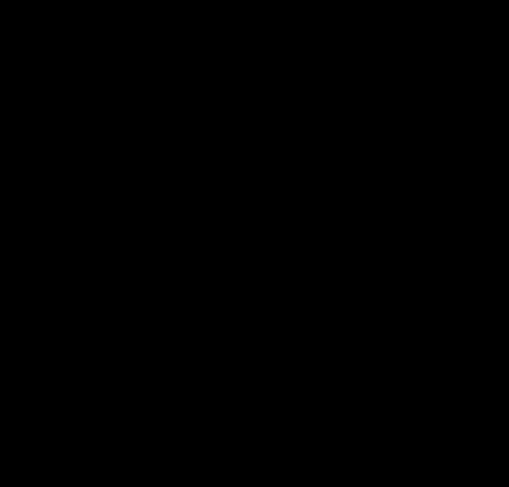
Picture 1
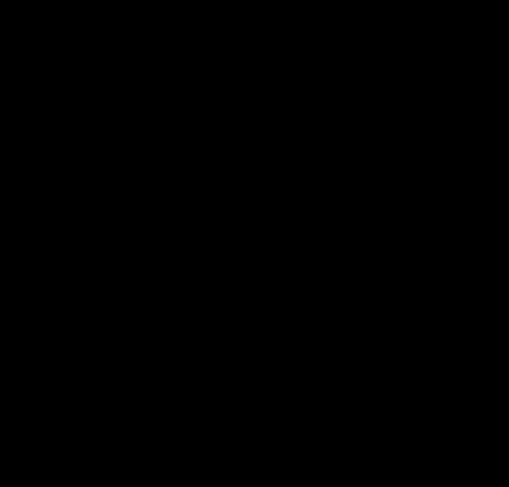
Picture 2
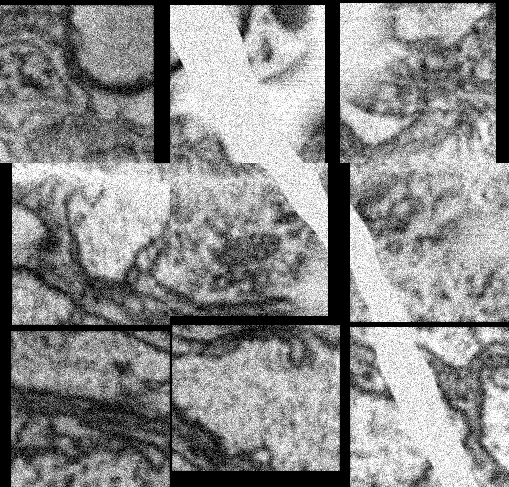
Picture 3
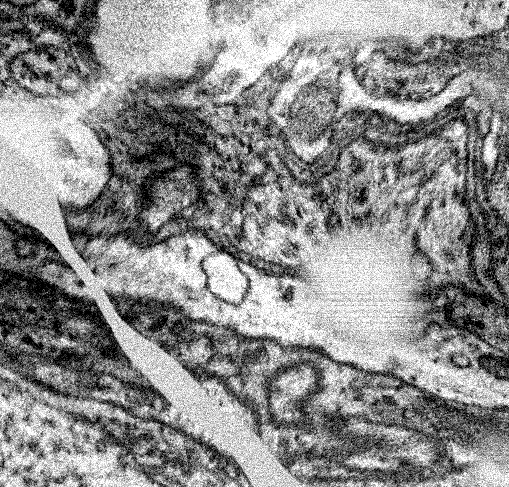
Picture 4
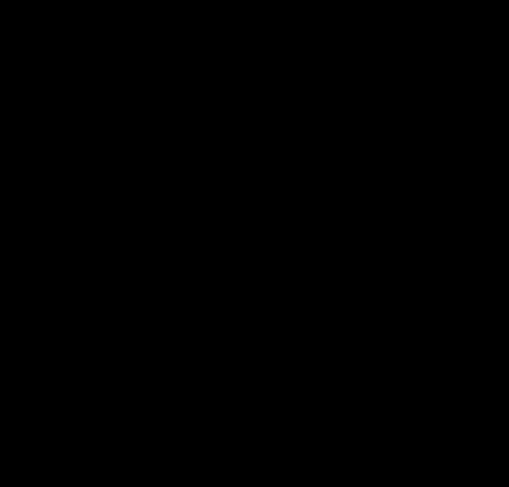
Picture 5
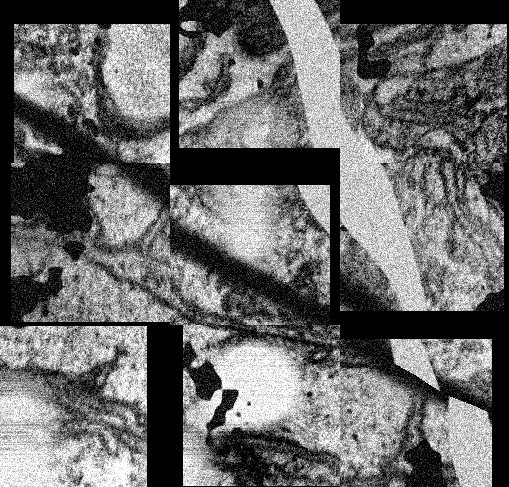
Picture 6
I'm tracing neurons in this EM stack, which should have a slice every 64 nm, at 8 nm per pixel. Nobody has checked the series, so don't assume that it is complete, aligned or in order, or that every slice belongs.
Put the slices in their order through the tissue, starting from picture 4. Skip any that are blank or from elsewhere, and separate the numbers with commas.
4, 3, 6

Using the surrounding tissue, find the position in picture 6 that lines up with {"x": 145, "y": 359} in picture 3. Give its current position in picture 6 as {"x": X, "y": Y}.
{"x": 151, "y": 316}

